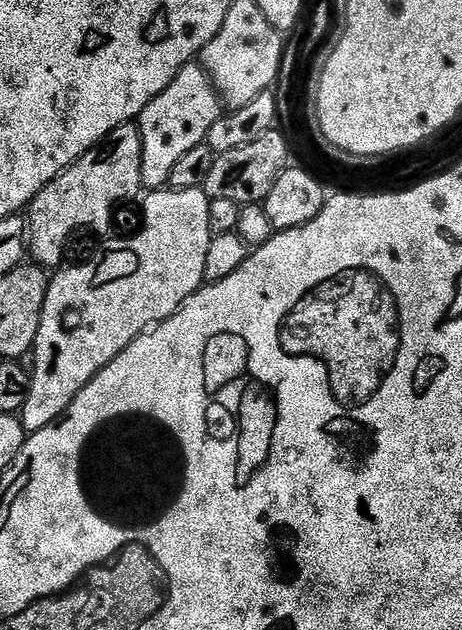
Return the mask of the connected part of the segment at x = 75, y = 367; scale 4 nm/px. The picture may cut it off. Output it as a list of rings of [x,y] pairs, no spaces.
[[[198,187],[181,191],[152,189],[147,194],[143,196],[144,228],[137,235],[129,239],[116,239],[93,259],[77,267],[65,266],[49,278],[46,305],[42,309],[42,325],[38,329],[30,362],[30,397],[26,397],[24,410],[18,415],[25,432],[49,427],[61,418],[74,397],[78,397],[87,383],[99,371],[106,369],[106,365],[110,365],[110,361],[114,361],[122,349],[129,347],[140,335],[162,320],[170,318],[204,283],[206,253],[214,234],[210,225],[212,200]]]

